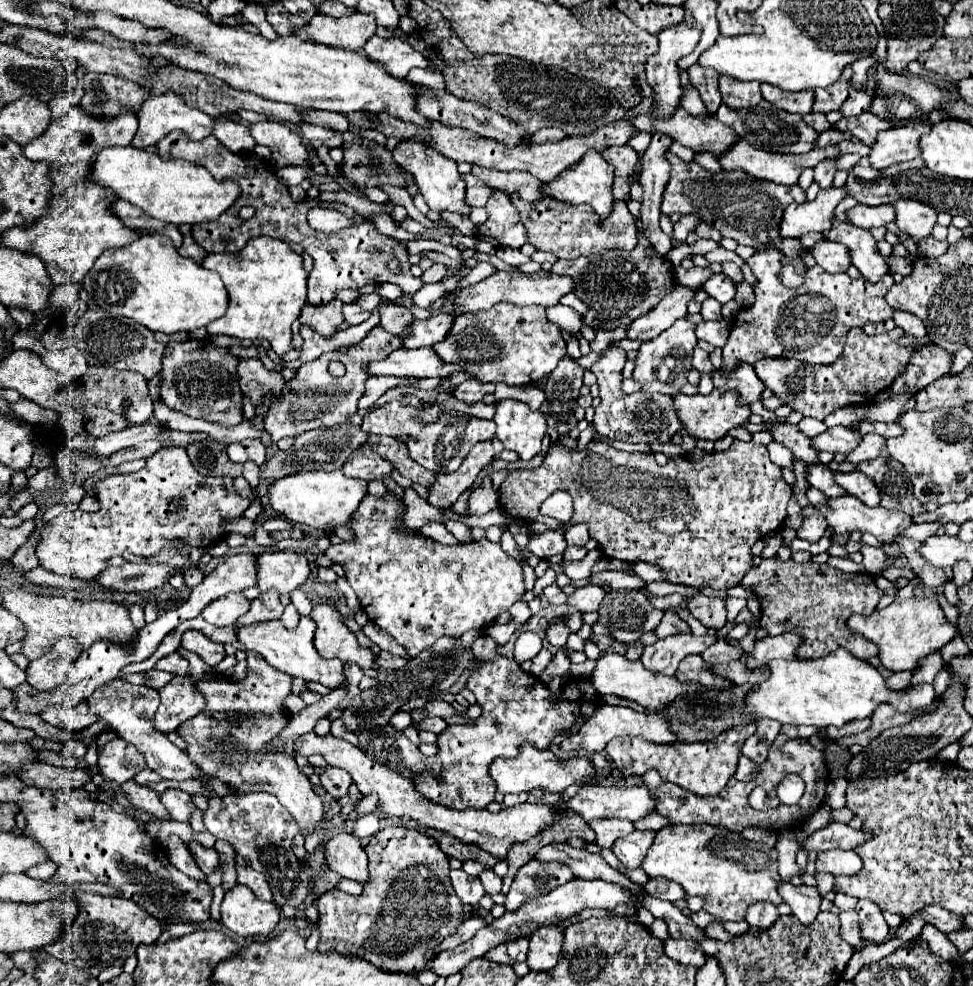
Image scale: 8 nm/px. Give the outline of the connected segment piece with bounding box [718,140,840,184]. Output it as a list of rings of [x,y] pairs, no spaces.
[[[736,140],[734,146],[730,146],[724,154],[718,156],[718,162],[722,166],[722,170],[726,172],[734,172],[734,170],[740,170],[752,178],[758,178],[758,180],[770,180],[770,182],[776,182],[776,184],[796,184],[798,182],[798,176],[804,168],[814,168],[820,160],[826,160],[826,158],[838,158],[838,148],[836,146],[830,146],[830,148],[814,148],[806,154],[776,154],[776,152],[766,152],[766,150],[760,150],[760,148],[754,148],[750,146],[746,140]]]

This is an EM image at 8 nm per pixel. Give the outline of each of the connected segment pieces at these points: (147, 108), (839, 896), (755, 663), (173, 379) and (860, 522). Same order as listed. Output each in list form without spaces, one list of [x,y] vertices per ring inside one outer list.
[[[168,90],[164,94],[156,94],[150,92],[150,98],[142,104],[142,108],[136,112],[138,114],[138,132],[132,138],[132,146],[134,148],[148,148],[154,146],[160,138],[164,138],[168,132],[172,130],[186,130],[186,134],[190,134],[192,140],[202,140],[206,136],[210,136],[210,130],[214,126],[212,118],[196,108],[190,108],[186,102],[182,102],[184,98],[178,96],[174,90]]]
[[[837,892],[833,903],[840,909],[844,910],[853,910],[855,909],[858,899],[850,897],[842,892]]]
[[[792,632],[754,640],[754,650],[752,652],[744,652],[742,654],[742,662],[748,668],[760,668],[772,658],[782,658],[782,660],[796,658],[794,652],[800,646],[800,640],[802,638],[798,638],[798,634],[792,634]]]
[[[186,340],[166,344],[162,356],[162,402],[192,418],[220,422],[224,426],[240,424],[242,418],[242,392],[236,374],[238,358],[230,356],[226,348],[218,348],[212,340]]]
[[[850,494],[828,498],[824,504],[814,508],[822,512],[834,534],[862,530],[874,534],[882,542],[890,542],[900,530],[912,524],[912,518],[904,512],[886,510],[882,506],[870,508]]]

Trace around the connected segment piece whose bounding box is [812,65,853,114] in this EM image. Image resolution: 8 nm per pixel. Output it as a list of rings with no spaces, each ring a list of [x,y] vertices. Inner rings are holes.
[[[846,66],[842,71],[842,76],[838,78],[838,82],[834,82],[828,88],[814,90],[814,106],[812,106],[814,112],[828,114],[830,110],[840,110],[840,106],[844,104],[844,100],[849,95],[850,84],[848,79],[853,76],[853,70],[852,72],[850,70],[852,70],[851,66]]]

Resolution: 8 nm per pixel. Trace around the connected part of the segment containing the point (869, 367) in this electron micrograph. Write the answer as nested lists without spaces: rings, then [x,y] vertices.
[[[854,328],[848,332],[846,348],[834,364],[806,364],[796,358],[762,358],[754,364],[754,370],[764,386],[792,410],[802,416],[824,420],[828,414],[848,404],[870,404],[882,388],[894,382],[914,350],[914,346],[906,348],[896,344],[902,334],[902,330],[894,328],[890,334],[868,336],[862,328]]]

